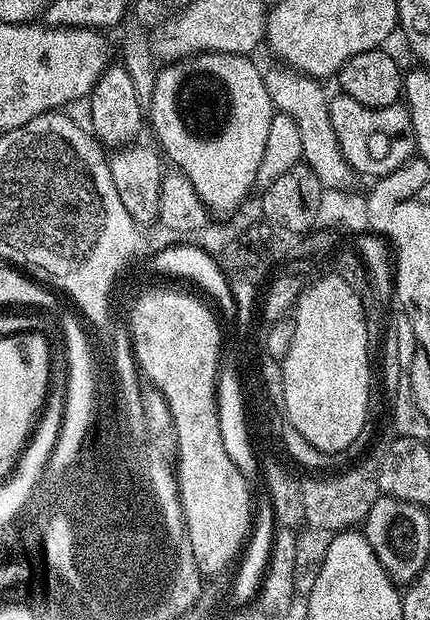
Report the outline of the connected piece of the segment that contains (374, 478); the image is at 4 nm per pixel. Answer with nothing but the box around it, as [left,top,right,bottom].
[302,458,380,533]

